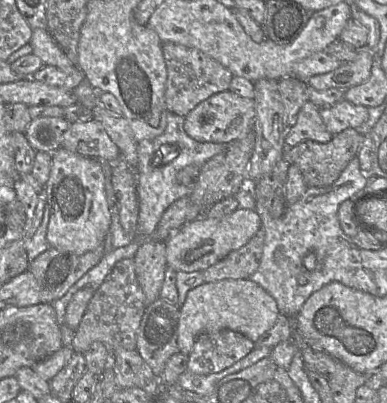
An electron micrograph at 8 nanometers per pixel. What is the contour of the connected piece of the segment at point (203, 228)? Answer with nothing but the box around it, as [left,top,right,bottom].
[165,207,262,272]

